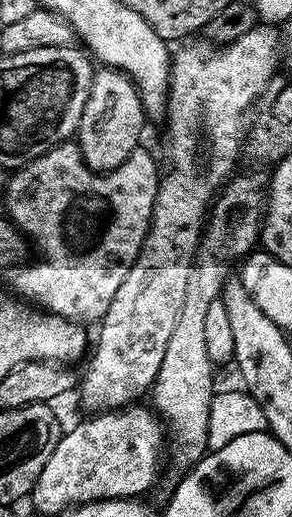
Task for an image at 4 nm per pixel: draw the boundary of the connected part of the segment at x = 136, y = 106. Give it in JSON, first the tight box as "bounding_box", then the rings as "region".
{"bounding_box":[74,68,146,172],"region":[[[100,68],[92,75],[90,96],[82,108],[80,128],[74,138],[84,162],[94,172],[118,168],[141,145],[140,129],[146,123],[144,101],[136,85],[121,70]]]}

